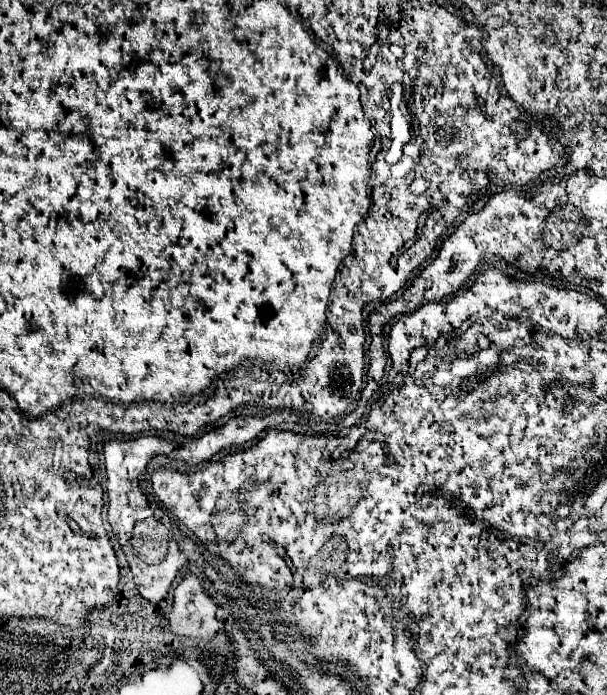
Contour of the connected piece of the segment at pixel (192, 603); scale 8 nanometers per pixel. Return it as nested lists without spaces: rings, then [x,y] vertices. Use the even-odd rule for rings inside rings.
[[[188,575],[174,589],[174,607],[168,615],[170,631],[178,637],[210,641],[222,629],[216,611],[218,605],[206,595],[202,581],[196,575]]]

